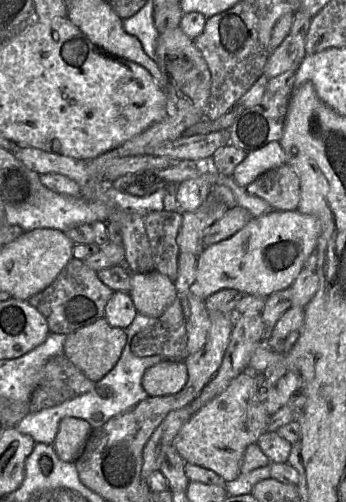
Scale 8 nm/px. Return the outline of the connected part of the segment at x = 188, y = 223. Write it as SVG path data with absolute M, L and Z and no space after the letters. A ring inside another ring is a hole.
M210 192L196 210L182 212L183 219L177 235L179 250L197 257L204 248L204 231L228 210L229 208Z

